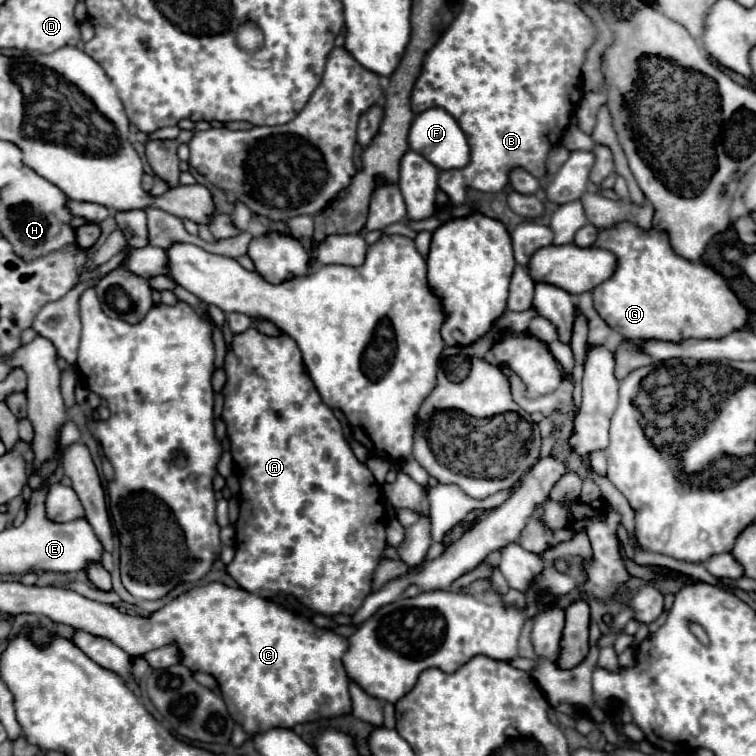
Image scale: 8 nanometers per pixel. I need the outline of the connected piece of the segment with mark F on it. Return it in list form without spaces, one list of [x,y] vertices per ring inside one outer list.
[[[430,108],[422,114],[418,114],[412,122],[408,144],[414,152],[426,156],[438,170],[452,170],[452,168],[464,168],[470,162],[470,148],[466,142],[466,134],[460,130],[454,116],[450,116],[444,108]]]

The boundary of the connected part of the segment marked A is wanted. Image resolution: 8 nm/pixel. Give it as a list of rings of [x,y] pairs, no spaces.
[[[248,328],[242,334],[236,334],[232,340],[232,350],[226,354],[226,362],[224,362],[224,370],[226,370],[226,386],[224,386],[224,412],[222,418],[228,424],[228,436],[232,442],[232,456],[234,462],[238,464],[238,476],[240,476],[240,518],[236,522],[236,558],[232,560],[232,564],[228,564],[228,574],[248,592],[254,592],[262,598],[274,598],[278,594],[290,594],[296,596],[304,606],[312,608],[318,614],[326,614],[326,616],[334,616],[334,614],[348,614],[352,616],[360,606],[362,600],[372,592],[372,576],[374,570],[380,562],[380,558],[384,556],[384,546],[386,546],[386,510],[384,510],[384,494],[382,494],[382,486],[374,480],[372,472],[366,468],[366,464],[362,464],[354,452],[350,450],[342,426],[336,420],[336,416],[332,414],[332,410],[322,402],[320,394],[316,392],[312,380],[304,374],[302,368],[302,356],[300,350],[296,346],[296,342],[282,334],[276,338],[264,336],[260,334],[256,328]]]

